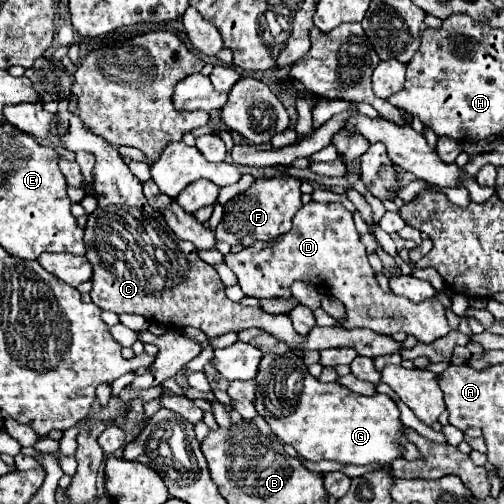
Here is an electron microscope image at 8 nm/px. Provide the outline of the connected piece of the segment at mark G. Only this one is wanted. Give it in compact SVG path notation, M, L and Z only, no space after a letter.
M288 352L286 358L266 354L258 368L256 410L272 428L272 432L312 462L334 460L340 464L394 462L396 458L416 460L418 448L404 436L398 404L386 396L362 396L340 388L340 384L322 384L312 378L306 364Z

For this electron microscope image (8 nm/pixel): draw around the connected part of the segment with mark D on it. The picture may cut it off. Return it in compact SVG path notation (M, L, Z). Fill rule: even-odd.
M310 202L302 206L294 216L294 226L290 232L280 236L276 244L252 244L252 248L244 248L238 254L228 254L226 262L230 270L236 274L238 284L246 296L254 298L290 298L290 286L296 280L304 280L316 286L324 286L328 294L338 298L344 304L346 316L344 322L338 322L344 328L368 328L376 334L390 336L394 332L406 332L408 336L416 336L418 342L430 344L450 332L450 324L446 320L446 310L440 300L426 300L426 302L412 302L406 296L398 296L394 292L384 292L370 266L364 266L366 248L360 242L360 234L354 228L352 214L342 204L318 204Z

